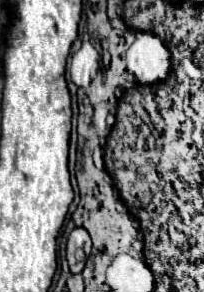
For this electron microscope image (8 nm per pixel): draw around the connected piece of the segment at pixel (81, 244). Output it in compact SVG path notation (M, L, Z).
M77 227L71 231L67 239L67 261L73 275L81 273L85 267L85 261L91 255L91 237L83 227Z

